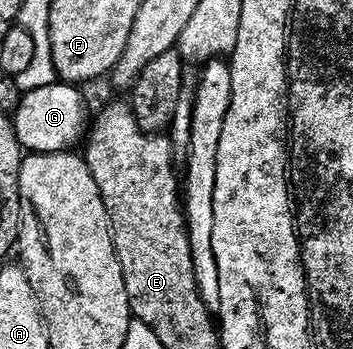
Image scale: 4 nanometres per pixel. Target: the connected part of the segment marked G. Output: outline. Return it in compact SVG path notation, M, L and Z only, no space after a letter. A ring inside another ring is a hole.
M55 84L48 88L25 91L26 103L22 106L16 122L20 127L20 141L23 151L30 154L65 154L83 141L88 130L86 102L77 85Z

